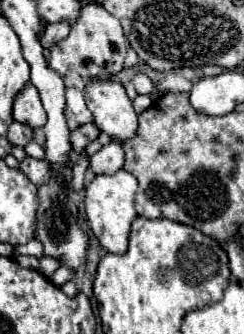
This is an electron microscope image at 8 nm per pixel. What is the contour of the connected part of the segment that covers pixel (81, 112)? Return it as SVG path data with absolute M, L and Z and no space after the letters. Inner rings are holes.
M67 89L65 93L67 105L65 105L65 117L67 117L67 127L69 131L75 131L79 125L85 125L89 121L93 121L91 111L85 105L83 93L79 89Z

